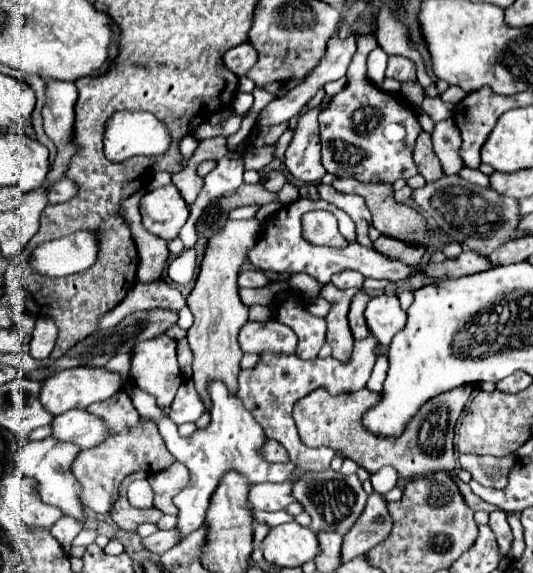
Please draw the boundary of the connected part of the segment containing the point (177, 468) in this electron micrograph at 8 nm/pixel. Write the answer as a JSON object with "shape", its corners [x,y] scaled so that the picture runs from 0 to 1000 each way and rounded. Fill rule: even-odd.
{"shape":[[[325,808],[317,818],[325,822],[298,822],[280,829],[280,843],[291,857],[291,885],[313,899],[332,899],[336,892],[325,881],[325,867],[351,846],[355,825],[340,808]]]}

